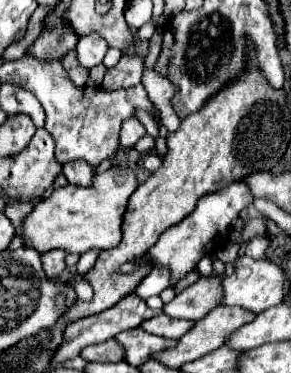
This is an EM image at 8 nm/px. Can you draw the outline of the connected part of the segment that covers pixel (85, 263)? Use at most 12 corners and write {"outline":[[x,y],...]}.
{"outline":[[90,249],[76,263],[78,273],[86,275],[94,267],[100,249]]}

